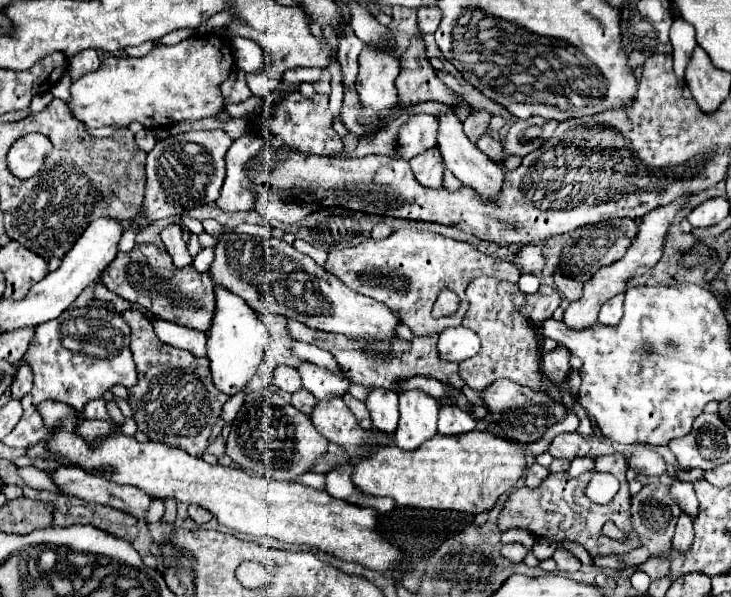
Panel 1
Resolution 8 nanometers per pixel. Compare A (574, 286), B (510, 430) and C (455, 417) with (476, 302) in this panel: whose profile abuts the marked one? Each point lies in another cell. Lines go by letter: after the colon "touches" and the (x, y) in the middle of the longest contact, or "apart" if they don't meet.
A: touches (558, 290)
B: touches (514, 382)
C: apart

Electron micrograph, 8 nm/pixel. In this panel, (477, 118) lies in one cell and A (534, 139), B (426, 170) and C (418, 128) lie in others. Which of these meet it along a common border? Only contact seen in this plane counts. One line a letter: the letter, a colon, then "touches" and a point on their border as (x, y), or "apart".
A: apart
B: apart
C: apart

